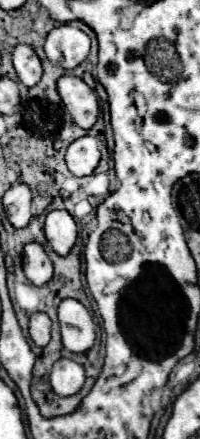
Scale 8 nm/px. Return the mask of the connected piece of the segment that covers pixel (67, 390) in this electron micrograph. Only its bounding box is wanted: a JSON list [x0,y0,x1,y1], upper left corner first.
[50,358,86,398]

